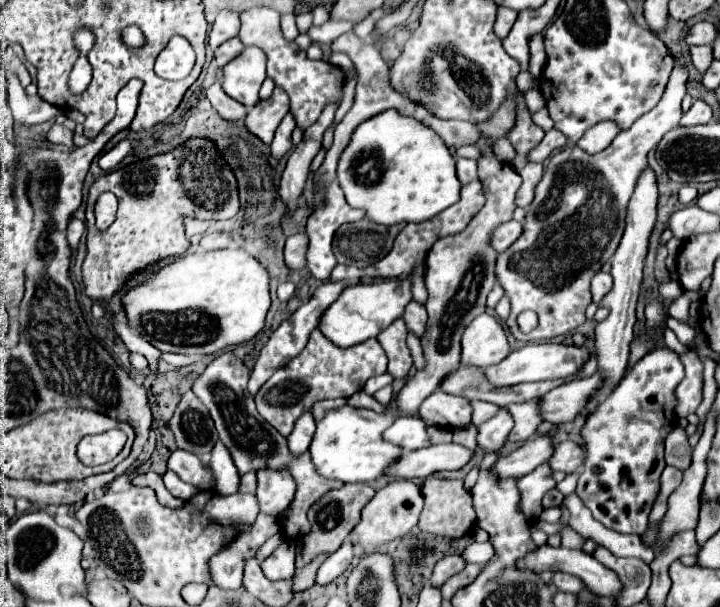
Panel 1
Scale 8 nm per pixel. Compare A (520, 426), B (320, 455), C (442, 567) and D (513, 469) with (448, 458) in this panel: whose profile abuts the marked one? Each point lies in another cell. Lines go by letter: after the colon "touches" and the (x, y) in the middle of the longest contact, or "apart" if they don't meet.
A: apart
B: touches (393, 462)
C: apart
D: apart

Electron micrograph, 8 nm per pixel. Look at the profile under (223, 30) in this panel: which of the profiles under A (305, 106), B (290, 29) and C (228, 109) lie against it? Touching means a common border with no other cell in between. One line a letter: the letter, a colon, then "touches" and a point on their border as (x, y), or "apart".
A: touches (240, 25)
B: apart
C: apart

